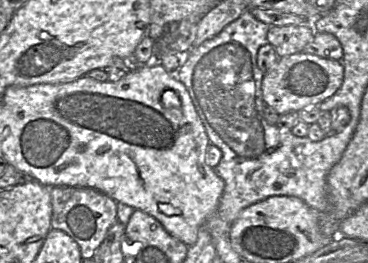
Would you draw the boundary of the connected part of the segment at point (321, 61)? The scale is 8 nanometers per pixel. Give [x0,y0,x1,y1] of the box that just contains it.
[262,52,344,115]

